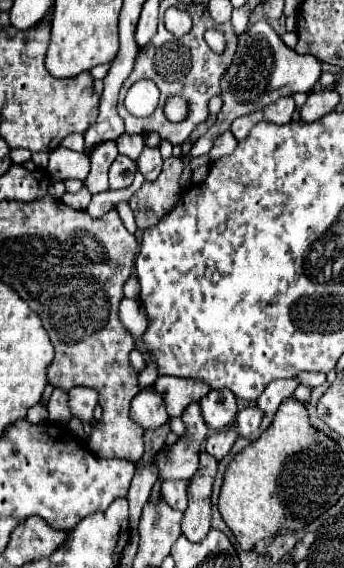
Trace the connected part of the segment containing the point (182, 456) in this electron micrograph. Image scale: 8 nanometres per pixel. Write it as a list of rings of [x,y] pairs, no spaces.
[[[197,402],[191,404],[181,418],[189,426],[191,434],[189,438],[187,436],[179,438],[177,444],[169,446],[167,452],[163,450],[163,454],[157,456],[161,480],[191,478],[199,466],[199,448],[207,436],[207,426],[201,424],[203,422],[201,406]]]

